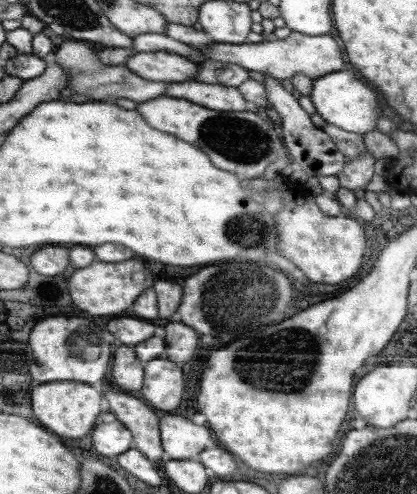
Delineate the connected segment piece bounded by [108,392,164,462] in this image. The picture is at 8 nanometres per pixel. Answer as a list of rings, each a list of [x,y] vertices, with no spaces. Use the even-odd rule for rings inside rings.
[[[110,392],[108,400],[112,402],[111,412],[122,421],[135,436],[136,450],[140,450],[148,460],[160,460],[164,450],[160,444],[158,416],[138,398],[124,392]]]

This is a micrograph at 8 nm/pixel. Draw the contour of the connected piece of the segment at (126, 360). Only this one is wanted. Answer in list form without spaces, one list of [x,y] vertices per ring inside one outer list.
[[[122,346],[116,352],[116,368],[114,368],[116,382],[130,392],[142,388],[142,378],[146,374],[144,362],[138,360],[136,354],[138,354],[136,348],[130,348],[130,346]]]

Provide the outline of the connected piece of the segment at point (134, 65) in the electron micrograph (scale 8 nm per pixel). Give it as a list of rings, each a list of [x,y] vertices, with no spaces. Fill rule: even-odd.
[[[140,52],[130,57],[128,66],[144,80],[186,82],[196,74],[196,64],[168,52]]]

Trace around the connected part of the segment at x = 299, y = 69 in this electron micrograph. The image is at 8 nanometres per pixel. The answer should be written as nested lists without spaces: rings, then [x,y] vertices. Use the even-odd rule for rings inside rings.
[[[292,31],[288,37],[274,39],[274,41],[264,40],[259,43],[249,42],[248,44],[215,43],[208,46],[208,50],[204,50],[204,56],[212,58],[214,61],[238,64],[248,71],[261,72],[263,75],[270,74],[280,82],[284,79],[290,80],[296,74],[306,74],[306,76],[316,80],[324,74],[340,72],[346,68],[346,62],[342,60],[342,50],[338,48],[332,34],[308,36]]]

